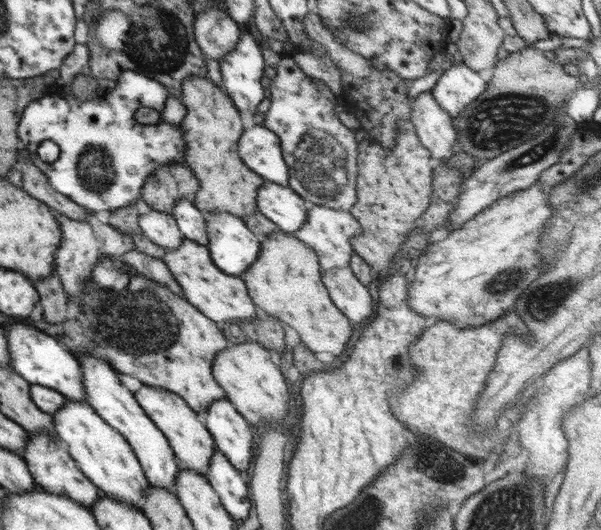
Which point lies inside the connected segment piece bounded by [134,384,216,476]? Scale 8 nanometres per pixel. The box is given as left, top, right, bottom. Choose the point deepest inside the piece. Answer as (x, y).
(191, 441)

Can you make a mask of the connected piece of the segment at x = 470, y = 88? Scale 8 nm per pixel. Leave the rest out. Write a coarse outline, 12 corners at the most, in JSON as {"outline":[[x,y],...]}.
{"outline":[[462,62],[430,91],[454,120],[486,87]]}

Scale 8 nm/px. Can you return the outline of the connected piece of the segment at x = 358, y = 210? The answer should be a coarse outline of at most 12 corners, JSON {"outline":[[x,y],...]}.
{"outline":[[358,128],[361,231],[381,277],[429,209],[430,151],[414,129],[385,149]]}

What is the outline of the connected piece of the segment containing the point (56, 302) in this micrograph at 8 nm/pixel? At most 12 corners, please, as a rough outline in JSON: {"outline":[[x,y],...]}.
{"outline":[[54,273],[38,283],[40,315],[52,324],[66,320],[70,302]]}

